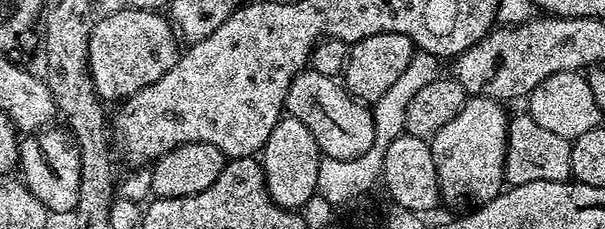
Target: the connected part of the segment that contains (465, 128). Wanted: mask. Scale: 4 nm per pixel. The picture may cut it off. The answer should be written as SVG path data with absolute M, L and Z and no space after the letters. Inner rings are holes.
M469 95L464 101L462 110L438 130L430 143L432 145L432 157L436 167L436 177L440 182L440 195L443 203L453 204L456 210L468 210L473 206L490 203L493 198L499 196L505 187L504 162L508 159L508 122L509 113L504 113L505 105L499 100L493 100L488 95Z

